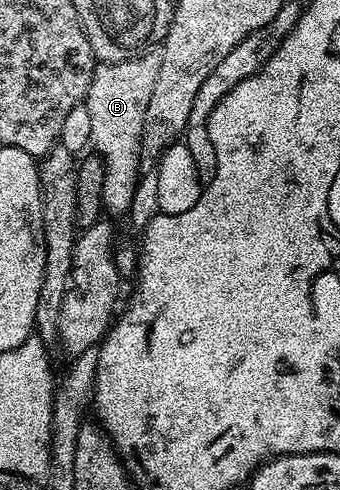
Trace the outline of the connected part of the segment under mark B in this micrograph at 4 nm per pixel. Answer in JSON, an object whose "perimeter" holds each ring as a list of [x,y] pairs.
{"perimeter":[[[151,50],[135,60],[99,63],[92,74],[92,82],[84,103],[88,114],[92,114],[90,143],[93,151],[106,163],[102,206],[107,213],[126,214],[132,206],[133,194],[140,179],[138,151],[144,126],[144,110],[148,110],[148,98],[152,98],[156,77],[160,75],[161,61],[161,55]]]}

